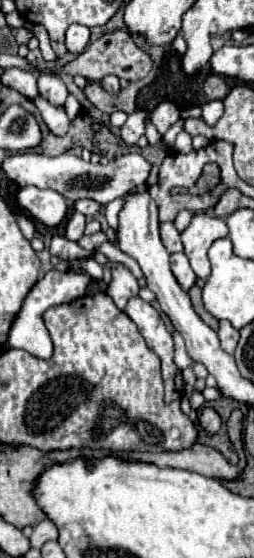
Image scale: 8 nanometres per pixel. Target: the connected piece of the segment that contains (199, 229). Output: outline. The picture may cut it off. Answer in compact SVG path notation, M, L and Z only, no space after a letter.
M195 213L189 227L181 233L181 241L185 247L185 255L189 257L189 263L197 277L207 279L211 273L207 249L213 241L227 235L227 223L225 219L209 213Z

